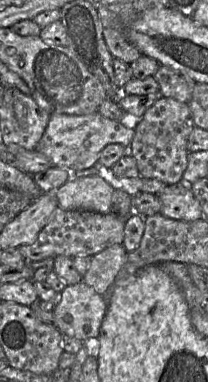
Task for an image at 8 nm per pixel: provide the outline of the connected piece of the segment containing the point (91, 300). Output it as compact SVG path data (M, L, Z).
M85 282L67 286L53 310L57 329L81 341L98 338L107 313L106 295L97 293Z

